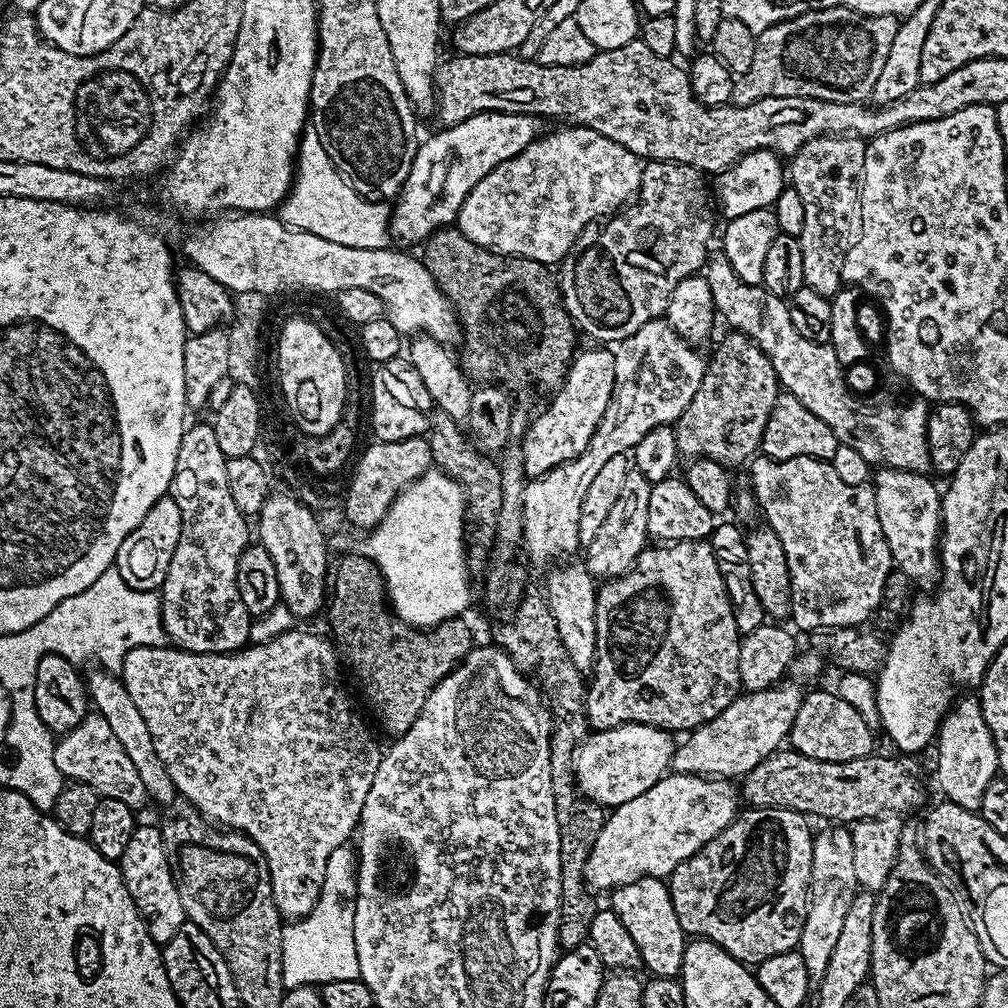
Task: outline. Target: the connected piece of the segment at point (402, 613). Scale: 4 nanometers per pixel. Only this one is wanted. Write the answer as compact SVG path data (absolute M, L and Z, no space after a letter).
M429 470L424 472L412 483L405 492L390 506L390 510L386 514L386 518L379 526L371 529L367 533L368 536L364 540L362 552L369 559L377 564L378 570L384 579L387 588L387 603L390 605L391 611L395 613L397 621L404 621L408 625L415 628L429 630L444 621L449 621L453 617L459 617L461 614L467 613L468 603L472 600L472 588L468 585L468 560L464 557L464 536L466 540L466 509L464 506L464 491L460 488L457 480L452 480L445 472L439 470Z

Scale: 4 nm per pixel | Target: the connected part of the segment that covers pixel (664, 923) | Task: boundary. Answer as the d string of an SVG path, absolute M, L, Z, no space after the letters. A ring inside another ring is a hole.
M644 876L632 884L627 884L626 886L615 889L615 891L611 893L611 896L611 911L616 912L622 922L622 926L626 926L626 934L630 934L630 938L634 938L634 946L638 946L641 965L643 965L645 969L648 967L650 970L649 973L651 973L652 976L679 977L680 967L684 961L686 934L678 922L678 914L674 914L674 902L668 893L667 883L658 876Z

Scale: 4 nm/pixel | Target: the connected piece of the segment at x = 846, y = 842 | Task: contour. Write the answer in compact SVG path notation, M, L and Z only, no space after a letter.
M836 826L833 832L824 832L812 842L812 861L810 862L811 884L808 886L808 913L802 926L798 951L802 962L806 962L809 981L818 982L826 974L834 946L842 931L842 921L854 902L858 885L854 874L854 846L852 834L847 827Z

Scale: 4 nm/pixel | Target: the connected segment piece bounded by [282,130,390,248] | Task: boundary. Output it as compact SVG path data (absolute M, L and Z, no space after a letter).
M314 130L301 135L292 191L282 205L282 219L293 230L309 232L343 246L378 248L378 242L387 245L390 240L389 205L357 194L336 173Z

